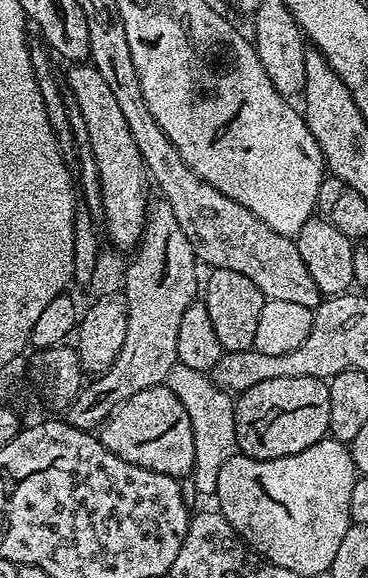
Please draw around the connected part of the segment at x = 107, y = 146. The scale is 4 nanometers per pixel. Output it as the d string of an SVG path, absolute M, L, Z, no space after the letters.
M75 62L68 68L71 69L67 72L65 84L77 98L78 109L85 118L90 145L97 160L97 174L101 178L101 224L107 227L107 236L117 247L134 249L143 234L149 207L149 177L143 165L141 150L137 150L137 142L133 142L133 134L129 134L125 114L121 114L121 106L117 106L117 97L109 91L108 84L98 70L90 62Z

